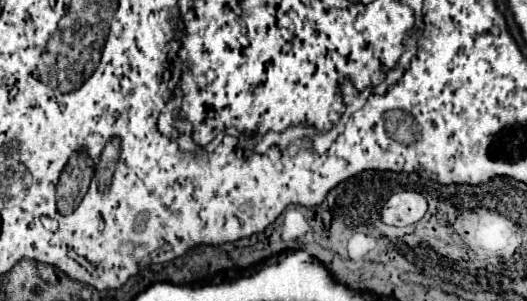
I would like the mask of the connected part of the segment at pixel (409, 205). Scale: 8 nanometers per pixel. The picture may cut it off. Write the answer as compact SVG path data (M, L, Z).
M416 191L394 193L380 211L380 221L394 227L406 227L420 221L426 213L426 199Z

